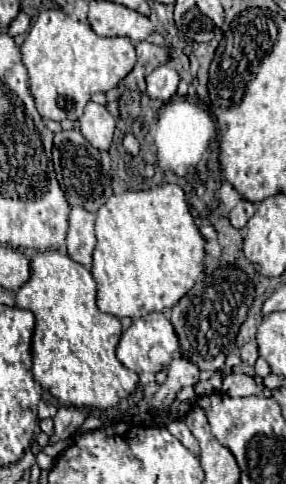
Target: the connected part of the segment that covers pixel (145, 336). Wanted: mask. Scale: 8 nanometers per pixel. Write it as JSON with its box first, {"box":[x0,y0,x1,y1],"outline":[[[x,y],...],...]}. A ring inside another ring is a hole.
{"box":[116,312,180,374],"outline":[[[152,312],[144,318],[132,322],[132,326],[126,332],[122,332],[116,354],[118,354],[118,360],[128,370],[156,374],[168,364],[168,360],[166,362],[158,360],[158,364],[154,364],[154,360],[150,360],[150,350],[156,346],[160,346],[166,354],[170,354],[168,360],[172,358],[172,354],[176,354],[180,350],[174,326],[162,312]]]}

